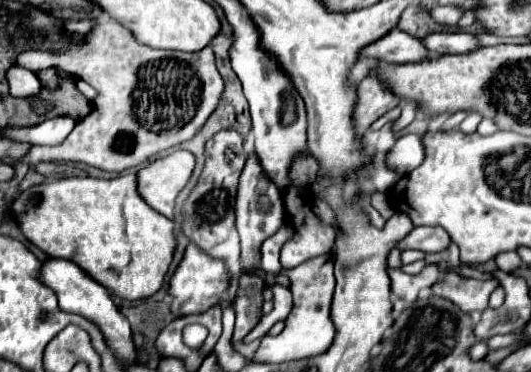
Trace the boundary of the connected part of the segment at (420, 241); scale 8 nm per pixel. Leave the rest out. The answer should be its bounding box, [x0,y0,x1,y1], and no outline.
[398,226,450,252]

